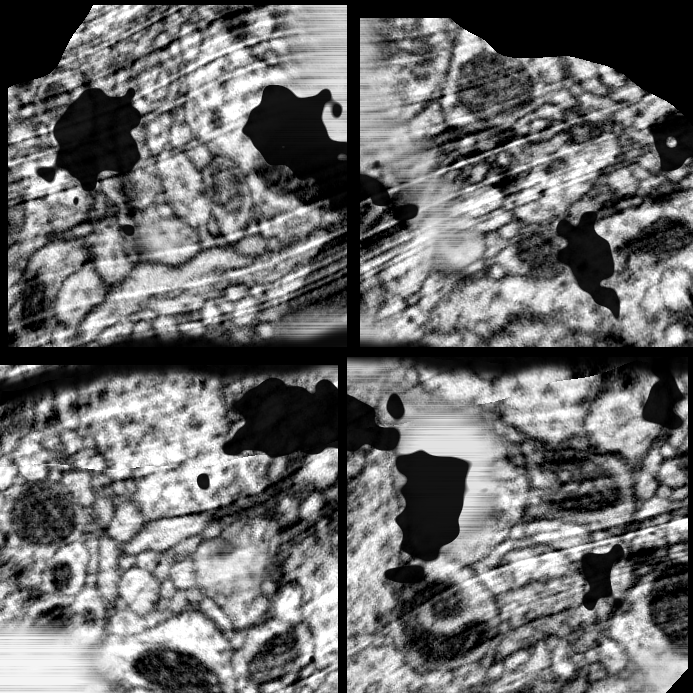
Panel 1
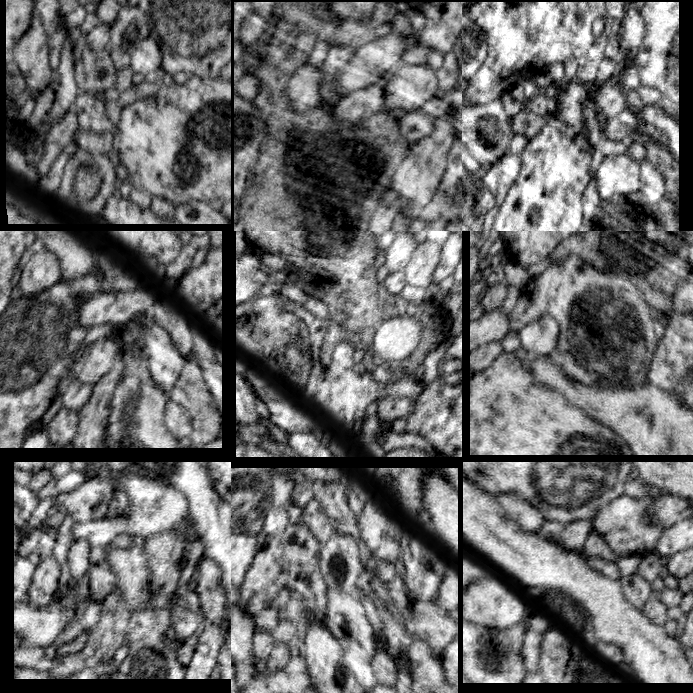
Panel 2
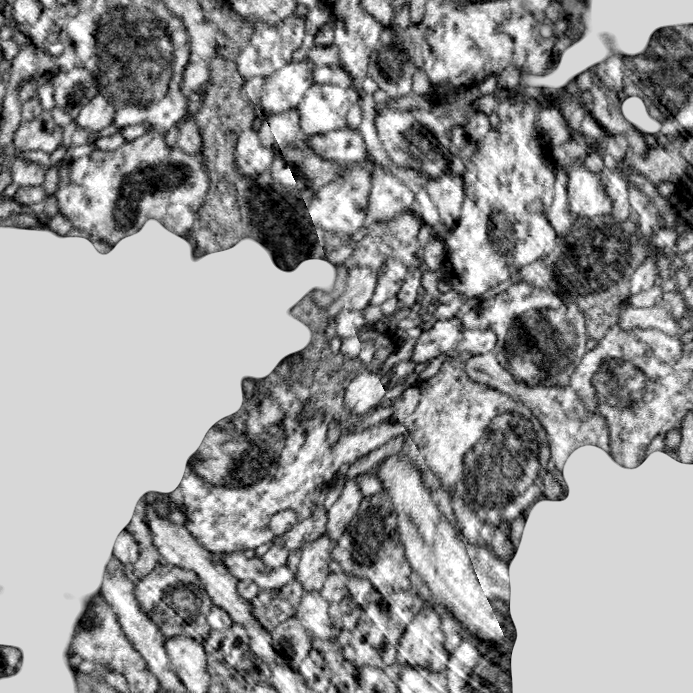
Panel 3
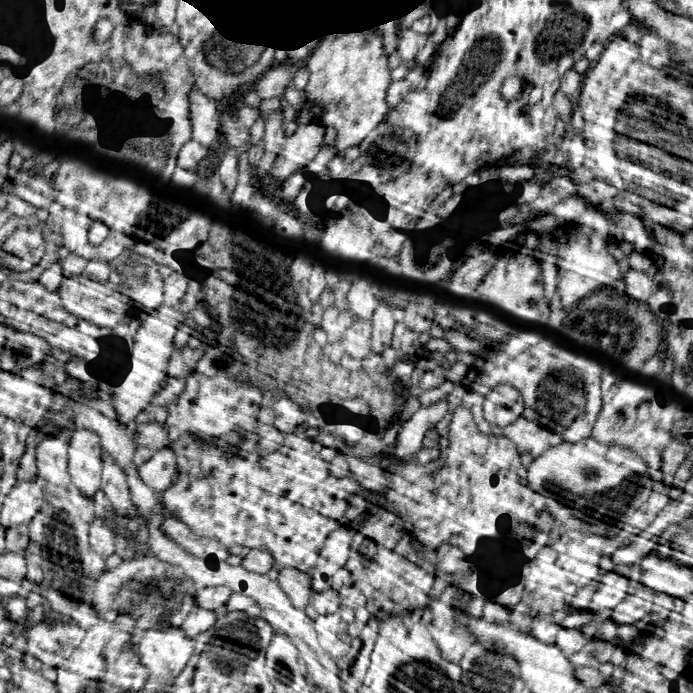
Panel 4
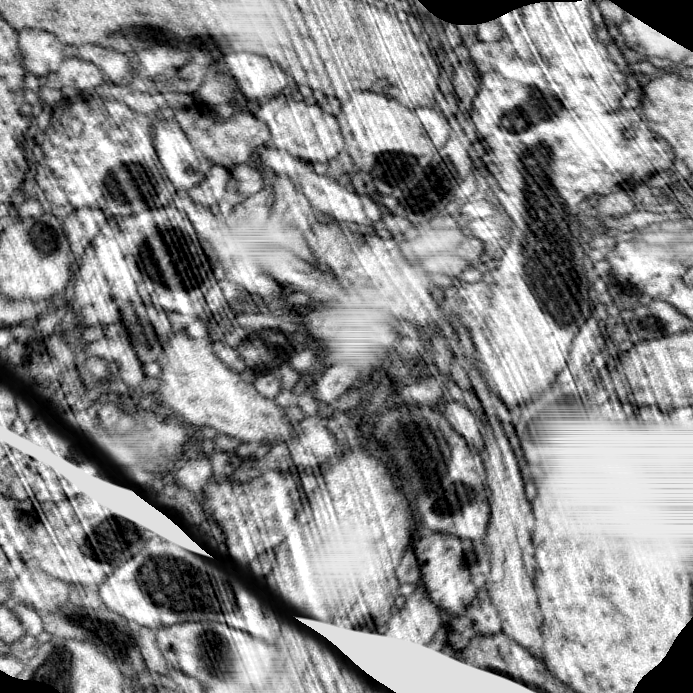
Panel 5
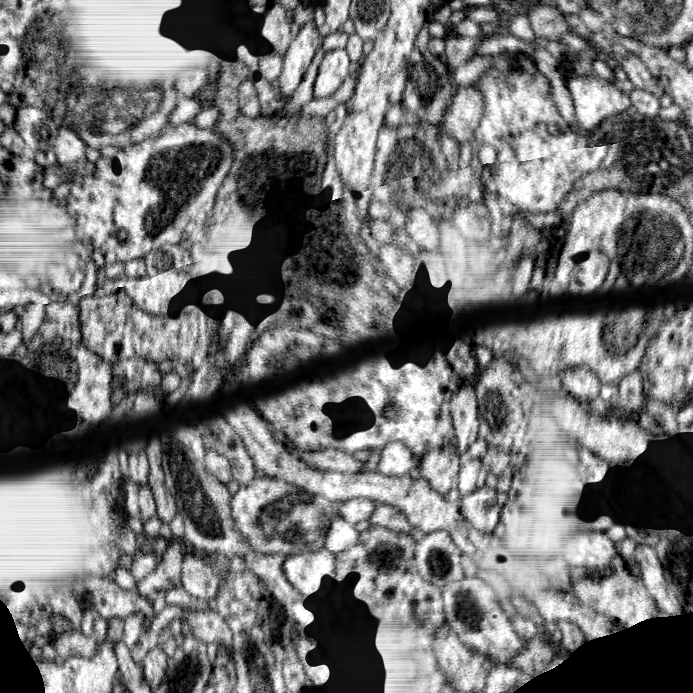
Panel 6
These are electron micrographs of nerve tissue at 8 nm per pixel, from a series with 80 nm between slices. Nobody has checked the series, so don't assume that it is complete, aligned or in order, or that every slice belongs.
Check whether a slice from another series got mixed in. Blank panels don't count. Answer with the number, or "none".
5

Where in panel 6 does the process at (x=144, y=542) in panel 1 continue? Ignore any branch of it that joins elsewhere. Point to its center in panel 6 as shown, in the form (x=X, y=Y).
(x=465, y=407)

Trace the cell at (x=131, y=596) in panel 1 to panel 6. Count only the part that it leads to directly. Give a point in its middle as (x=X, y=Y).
(x=482, y=507)

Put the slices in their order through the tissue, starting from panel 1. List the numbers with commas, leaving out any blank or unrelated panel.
1, 4, 6, 2, 3

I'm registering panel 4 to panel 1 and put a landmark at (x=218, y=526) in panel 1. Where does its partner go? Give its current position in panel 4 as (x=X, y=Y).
(x=352, y=540)

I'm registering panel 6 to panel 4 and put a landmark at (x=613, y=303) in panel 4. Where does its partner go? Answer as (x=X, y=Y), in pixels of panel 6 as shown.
(x=635, y=122)

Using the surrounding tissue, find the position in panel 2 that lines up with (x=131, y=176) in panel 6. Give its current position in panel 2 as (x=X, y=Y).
(x=183, y=111)

